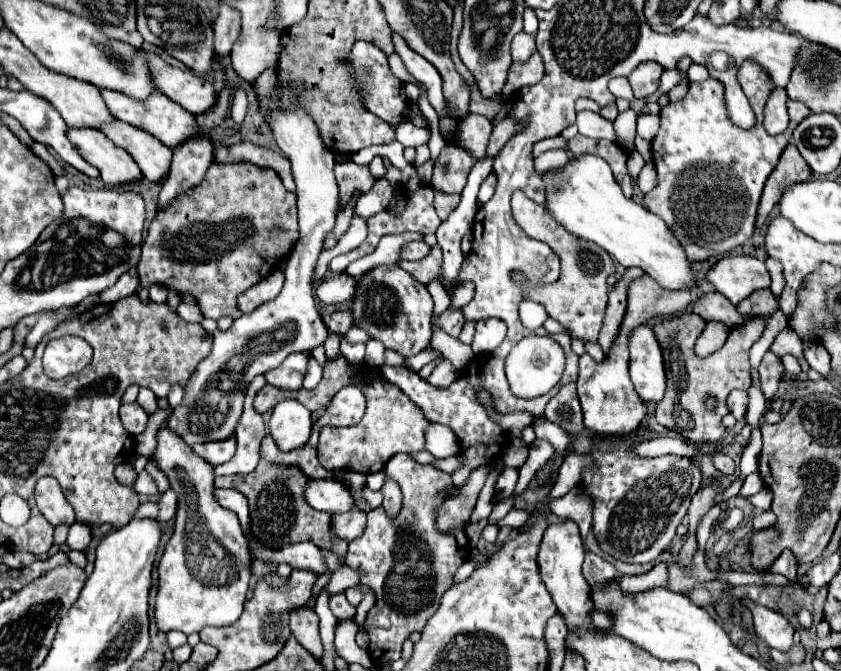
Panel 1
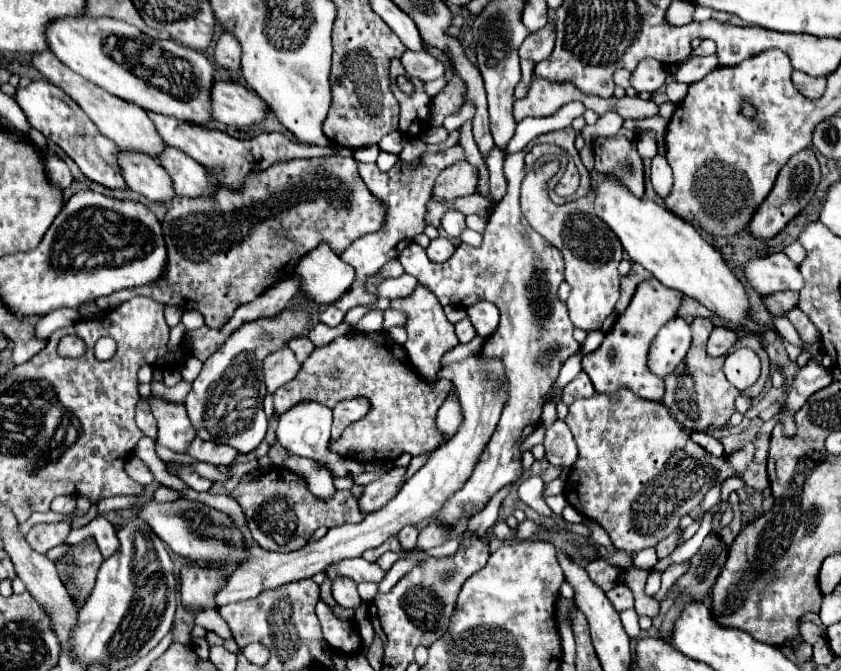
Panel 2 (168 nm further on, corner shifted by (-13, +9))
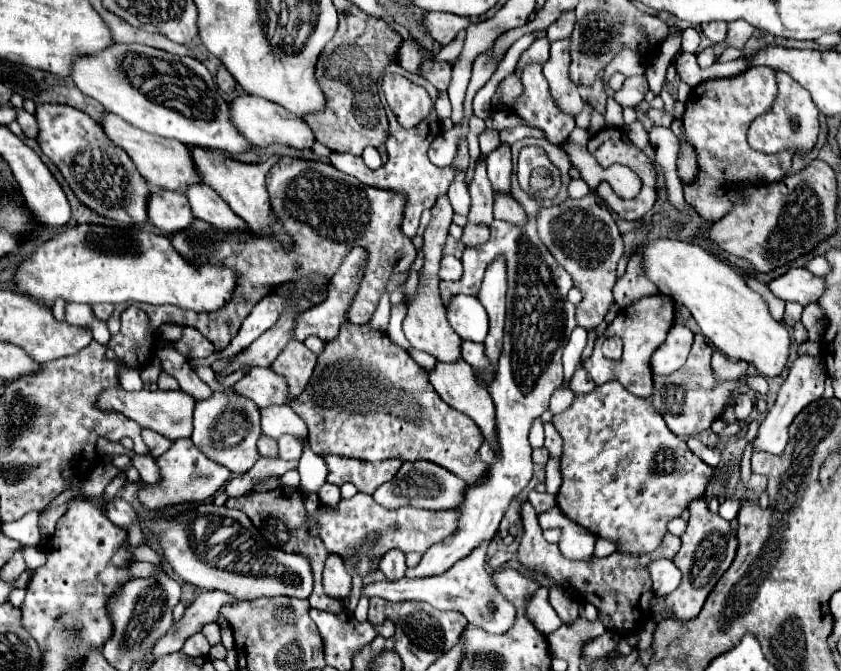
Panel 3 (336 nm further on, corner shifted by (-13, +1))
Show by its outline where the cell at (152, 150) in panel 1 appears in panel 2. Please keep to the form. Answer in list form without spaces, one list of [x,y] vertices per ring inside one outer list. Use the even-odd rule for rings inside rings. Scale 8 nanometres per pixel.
[[[171,146],[165,148],[165,156],[161,156],[161,166],[169,172],[175,192],[179,196],[189,198],[213,196],[215,186],[213,180],[209,180],[207,170],[201,168],[201,164],[197,164],[183,152],[177,152],[177,148]]]

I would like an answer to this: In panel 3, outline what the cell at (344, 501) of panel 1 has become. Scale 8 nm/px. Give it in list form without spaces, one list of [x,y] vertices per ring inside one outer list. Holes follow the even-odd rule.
[[[261,436],[259,442],[257,442],[257,448],[259,448],[259,454],[261,454],[261,456],[279,458],[279,456],[277,456],[277,440],[273,440],[273,438],[269,438],[269,436]]]

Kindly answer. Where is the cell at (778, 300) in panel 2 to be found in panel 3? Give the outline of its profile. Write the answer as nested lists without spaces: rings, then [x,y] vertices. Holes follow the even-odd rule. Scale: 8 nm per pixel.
[[[787,302],[785,304],[785,316],[783,316],[783,322],[793,328],[797,322],[801,322],[801,312],[803,312],[803,306],[797,304],[797,302]]]

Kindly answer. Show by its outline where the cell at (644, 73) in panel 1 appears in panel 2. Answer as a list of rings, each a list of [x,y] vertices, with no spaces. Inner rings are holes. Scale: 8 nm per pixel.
[[[645,58],[631,74],[631,88],[635,88],[637,94],[641,94],[641,92],[653,94],[655,90],[659,90],[665,84],[667,74],[669,72],[661,62],[657,62],[653,58]]]

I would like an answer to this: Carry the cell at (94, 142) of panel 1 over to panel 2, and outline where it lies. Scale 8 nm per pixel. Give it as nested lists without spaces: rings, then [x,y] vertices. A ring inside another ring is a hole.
[[[123,150],[121,170],[127,186],[143,194],[149,202],[169,202],[175,196],[167,170],[155,160],[149,160],[149,156],[137,156]]]

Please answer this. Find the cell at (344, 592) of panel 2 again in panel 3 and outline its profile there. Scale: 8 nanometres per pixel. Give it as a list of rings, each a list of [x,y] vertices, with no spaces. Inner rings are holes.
[[[327,556],[323,570],[323,588],[325,594],[335,600],[345,600],[351,594],[351,574],[345,570],[345,564],[339,556]]]

